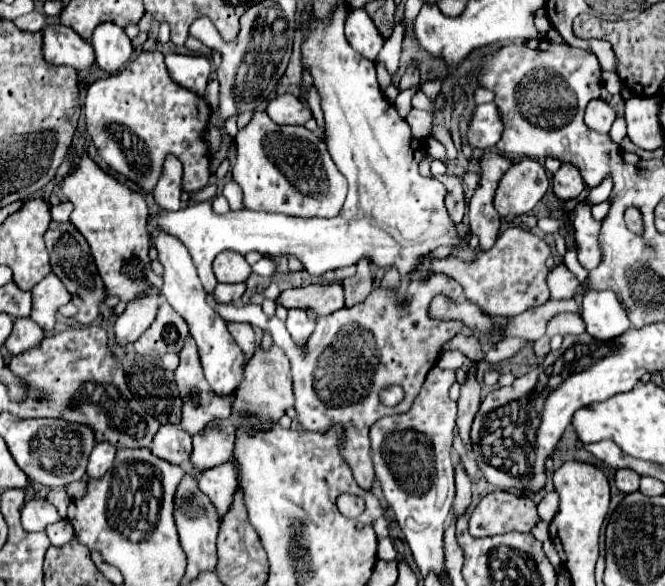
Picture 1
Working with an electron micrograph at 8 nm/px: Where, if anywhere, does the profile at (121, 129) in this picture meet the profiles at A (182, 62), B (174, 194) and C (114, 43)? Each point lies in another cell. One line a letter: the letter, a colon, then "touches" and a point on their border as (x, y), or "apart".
A: touches (177, 81)
B: touches (163, 167)
C: touches (123, 65)

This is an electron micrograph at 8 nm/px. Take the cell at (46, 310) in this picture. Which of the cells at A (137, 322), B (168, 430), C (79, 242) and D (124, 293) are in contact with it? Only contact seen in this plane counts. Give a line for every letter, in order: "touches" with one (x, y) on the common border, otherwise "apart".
A: apart
B: apart
C: touches (63, 284)
D: apart

